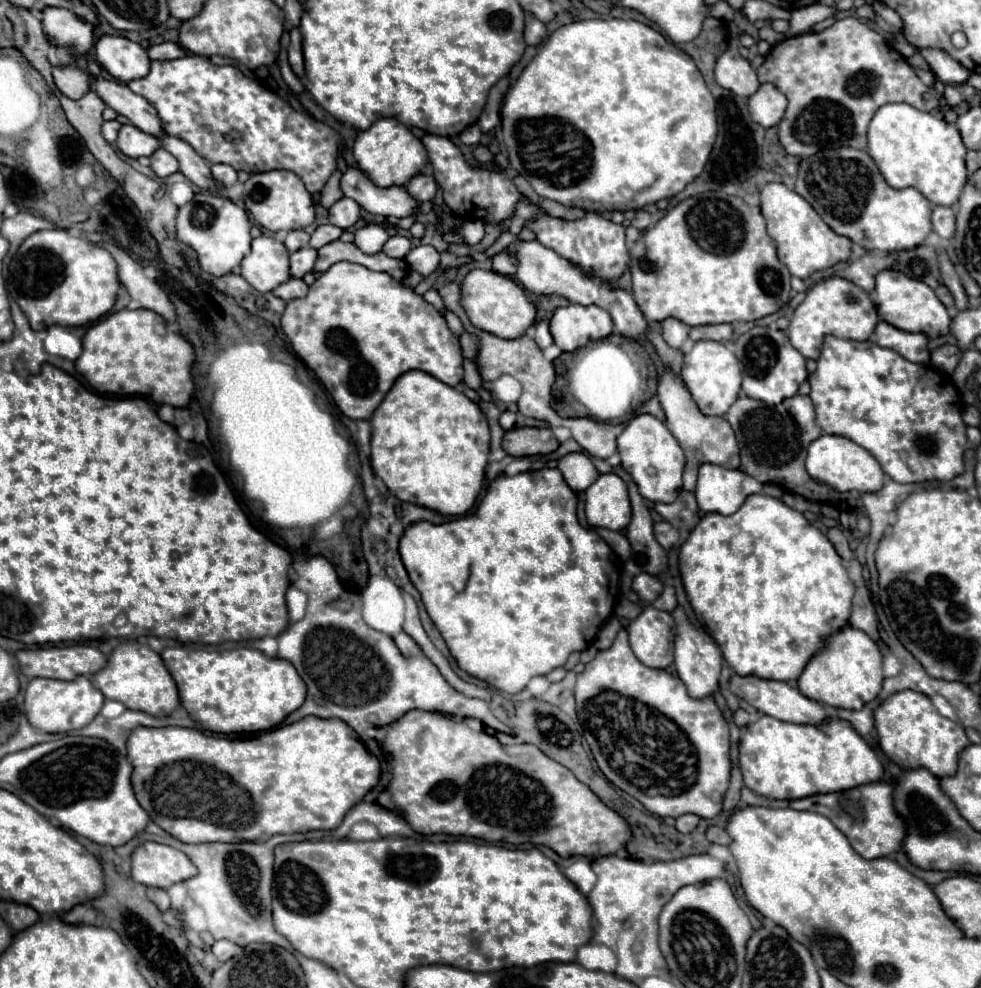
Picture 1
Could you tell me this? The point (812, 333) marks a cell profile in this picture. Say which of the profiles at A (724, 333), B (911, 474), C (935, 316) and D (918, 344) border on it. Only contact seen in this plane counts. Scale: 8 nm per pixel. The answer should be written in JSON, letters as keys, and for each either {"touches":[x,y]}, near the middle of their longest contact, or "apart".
{"A":"apart","B":{"touches":[840,338]},"C":{"touches":[875,306]},"D":{"touches":[875,328]}}

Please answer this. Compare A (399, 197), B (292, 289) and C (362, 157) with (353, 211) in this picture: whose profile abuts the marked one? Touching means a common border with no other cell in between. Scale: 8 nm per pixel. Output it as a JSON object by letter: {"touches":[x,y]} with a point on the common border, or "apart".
{"A":{"touches":[354,200]},"B":"apart","C":"apart"}

